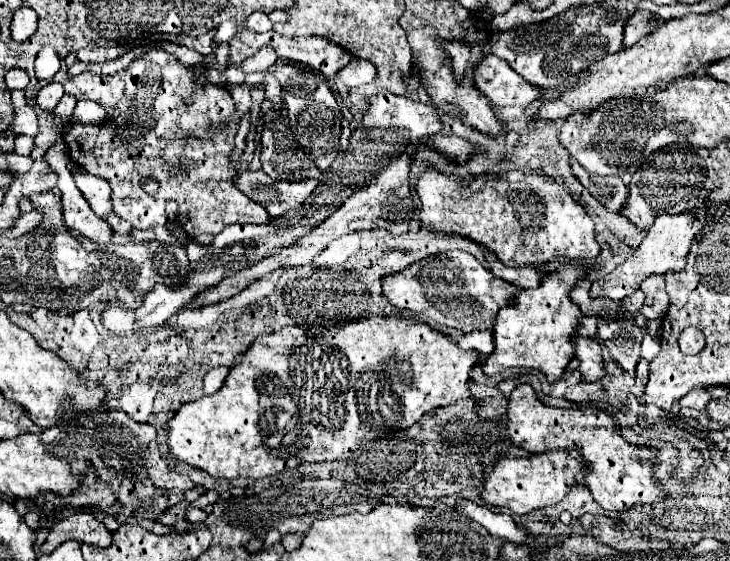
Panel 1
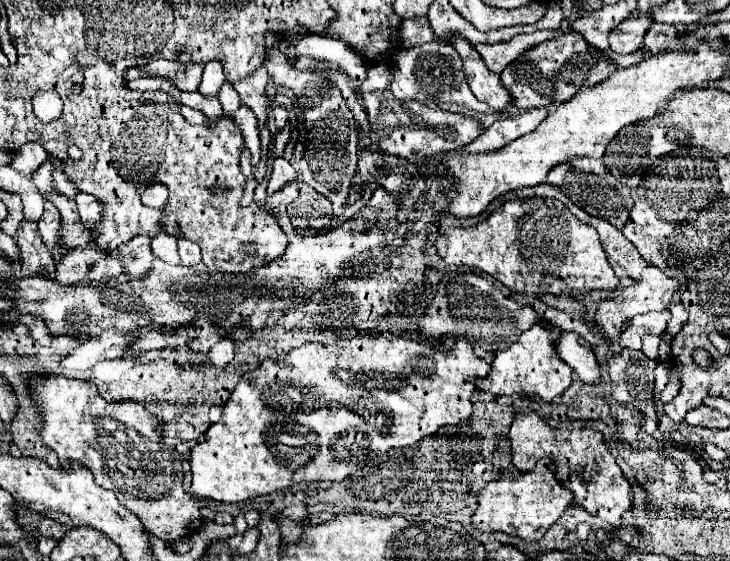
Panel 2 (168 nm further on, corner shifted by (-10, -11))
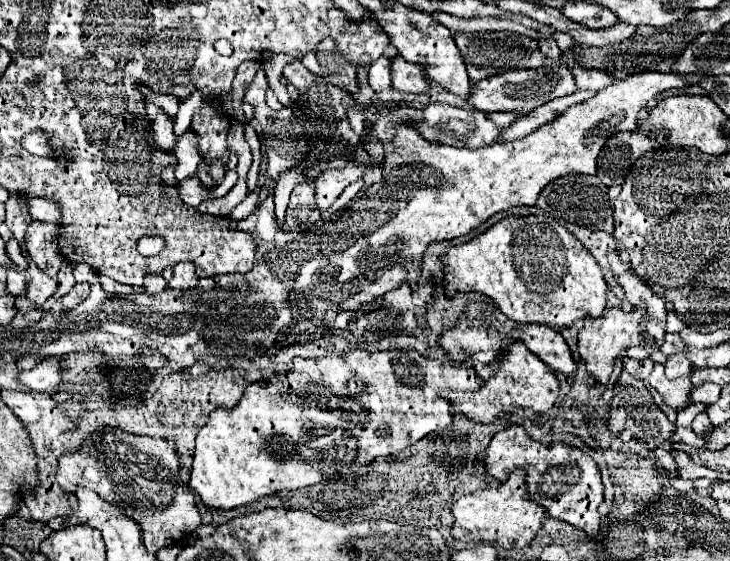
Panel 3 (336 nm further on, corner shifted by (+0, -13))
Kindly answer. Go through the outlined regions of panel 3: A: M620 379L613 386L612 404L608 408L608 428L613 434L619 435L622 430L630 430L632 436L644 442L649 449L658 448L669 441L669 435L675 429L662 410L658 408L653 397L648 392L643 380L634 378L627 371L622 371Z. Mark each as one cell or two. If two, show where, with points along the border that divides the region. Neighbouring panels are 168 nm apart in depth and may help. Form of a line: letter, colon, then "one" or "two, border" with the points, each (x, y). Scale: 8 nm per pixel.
A: one

